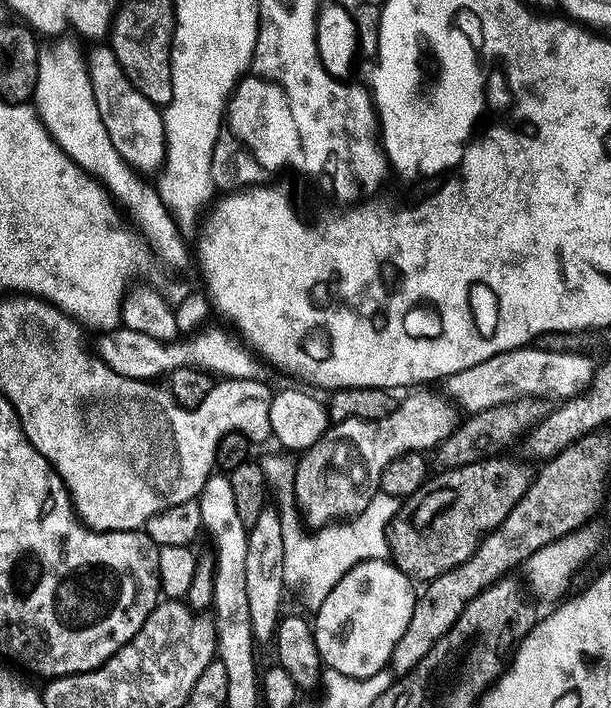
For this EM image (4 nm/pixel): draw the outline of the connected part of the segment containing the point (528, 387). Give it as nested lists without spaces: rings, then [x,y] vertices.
[[[537,346],[515,348],[513,352],[503,352],[470,370],[462,370],[448,377],[448,392],[471,414],[508,403],[517,396],[547,397],[552,402],[563,402],[580,395],[591,385],[594,375],[593,357],[579,352],[558,352]]]

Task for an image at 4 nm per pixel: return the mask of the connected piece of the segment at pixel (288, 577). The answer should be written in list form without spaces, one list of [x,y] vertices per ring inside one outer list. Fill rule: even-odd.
[[[287,487],[275,489],[274,500],[279,505],[278,511],[282,522],[282,542],[284,543],[284,582],[289,589],[301,588],[304,591],[304,604],[309,610],[315,610],[326,602],[326,594],[334,590],[334,586],[354,566],[358,566],[364,560],[383,560],[390,552],[390,525],[401,511],[401,501],[397,497],[379,491],[370,502],[367,512],[360,516],[354,516],[350,520],[337,522],[323,528],[309,531],[302,523],[302,517],[290,500],[290,492]]]

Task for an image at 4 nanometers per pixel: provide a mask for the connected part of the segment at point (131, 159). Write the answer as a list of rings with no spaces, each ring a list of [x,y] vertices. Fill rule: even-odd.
[[[98,44],[93,48],[86,56],[88,76],[106,134],[110,134],[110,142],[114,142],[114,150],[118,150],[134,173],[159,173],[164,167],[164,119],[161,109],[134,90],[111,47]]]

